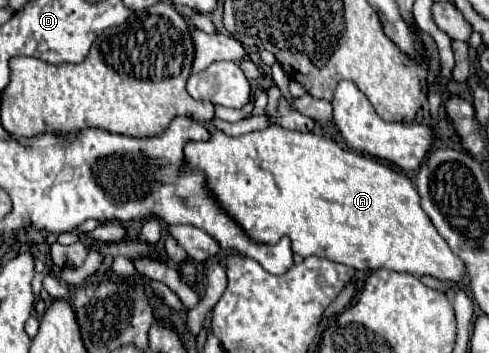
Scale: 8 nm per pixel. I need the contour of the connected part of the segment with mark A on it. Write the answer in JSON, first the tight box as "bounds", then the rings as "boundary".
{"bounds":[186,124,466,282],"boundary":[[[276,124],[236,138],[226,136],[220,130],[212,130],[210,134],[208,142],[186,144],[186,168],[198,168],[208,176],[208,188],[220,206],[254,242],[276,244],[282,236],[288,236],[292,252],[302,258],[322,256],[356,270],[386,268],[450,282],[460,282],[466,276],[466,264],[450,250],[428,214],[422,210],[416,186],[408,176],[396,172],[394,168],[380,164],[370,156],[344,150],[322,134],[286,130]]]}

